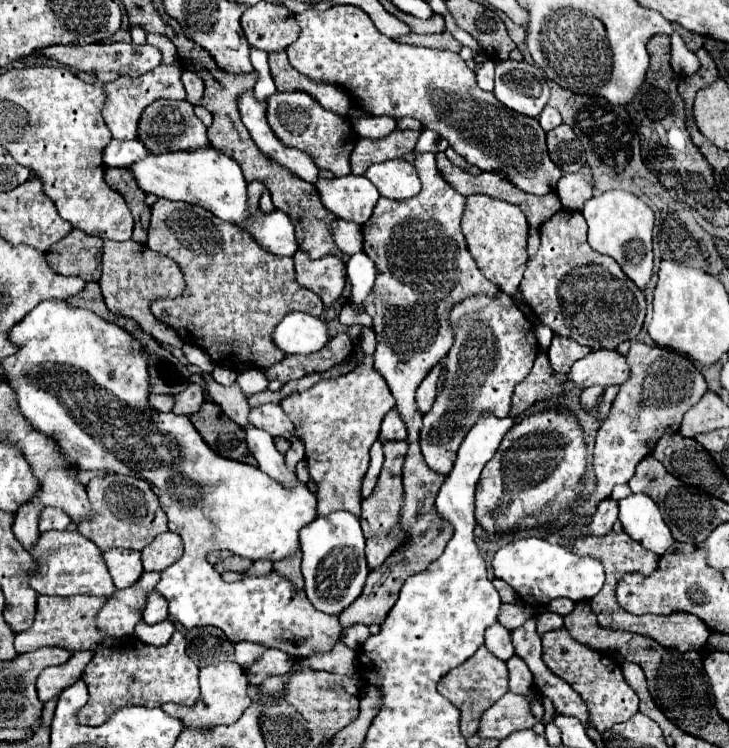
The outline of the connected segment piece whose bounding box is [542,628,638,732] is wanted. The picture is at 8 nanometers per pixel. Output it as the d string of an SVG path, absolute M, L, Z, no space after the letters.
M566 628L546 632L542 636L542 644L544 644L542 654L544 664L582 696L582 700L588 704L592 726L598 732L606 732L614 724L626 722L638 712L638 694L626 684L616 658L576 642L570 636L570 632L566 632Z

